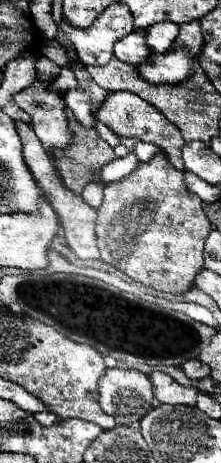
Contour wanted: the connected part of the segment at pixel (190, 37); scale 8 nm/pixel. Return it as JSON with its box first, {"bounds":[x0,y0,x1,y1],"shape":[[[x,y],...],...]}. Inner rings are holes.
{"bounds":[171,20,203,58],"shape":[[[197,20],[187,22],[187,24],[181,24],[179,26],[179,36],[171,44],[173,50],[185,48],[193,58],[201,54],[201,46],[203,46],[203,36],[201,36],[201,26],[199,26]]]}

